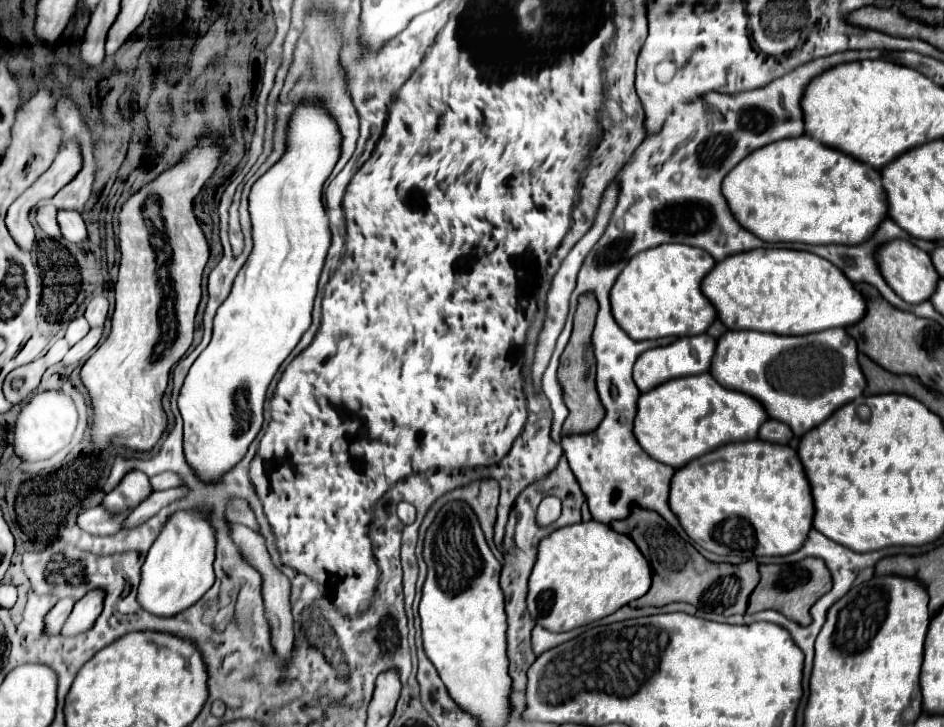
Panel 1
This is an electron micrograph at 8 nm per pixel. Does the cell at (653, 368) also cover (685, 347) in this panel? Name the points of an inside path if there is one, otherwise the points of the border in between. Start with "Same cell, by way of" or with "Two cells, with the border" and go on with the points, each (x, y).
Same cell, by way of (662, 354)

